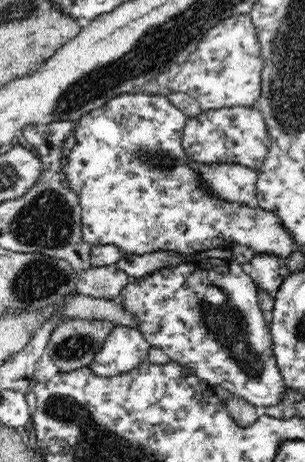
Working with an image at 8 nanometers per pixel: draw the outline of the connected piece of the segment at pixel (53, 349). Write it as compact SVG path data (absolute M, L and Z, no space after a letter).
M66 319L51 331L46 344L51 361L59 372L69 372L87 367L96 350L115 327L114 323L93 319Z

